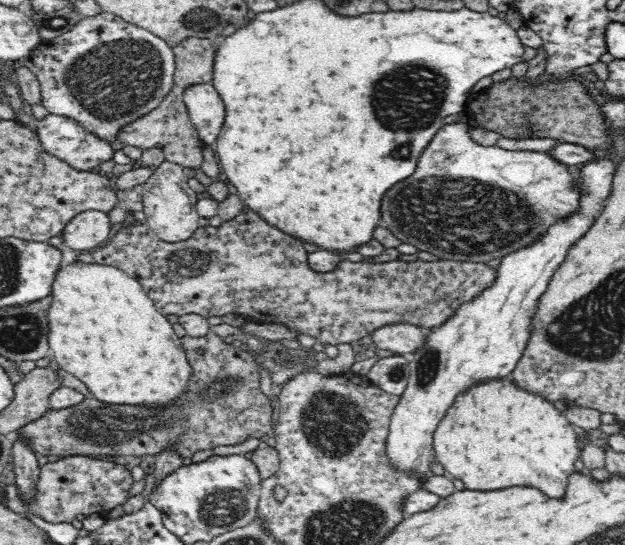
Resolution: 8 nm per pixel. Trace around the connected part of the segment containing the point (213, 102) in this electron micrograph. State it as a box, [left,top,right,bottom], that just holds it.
[183,82,225,144]

